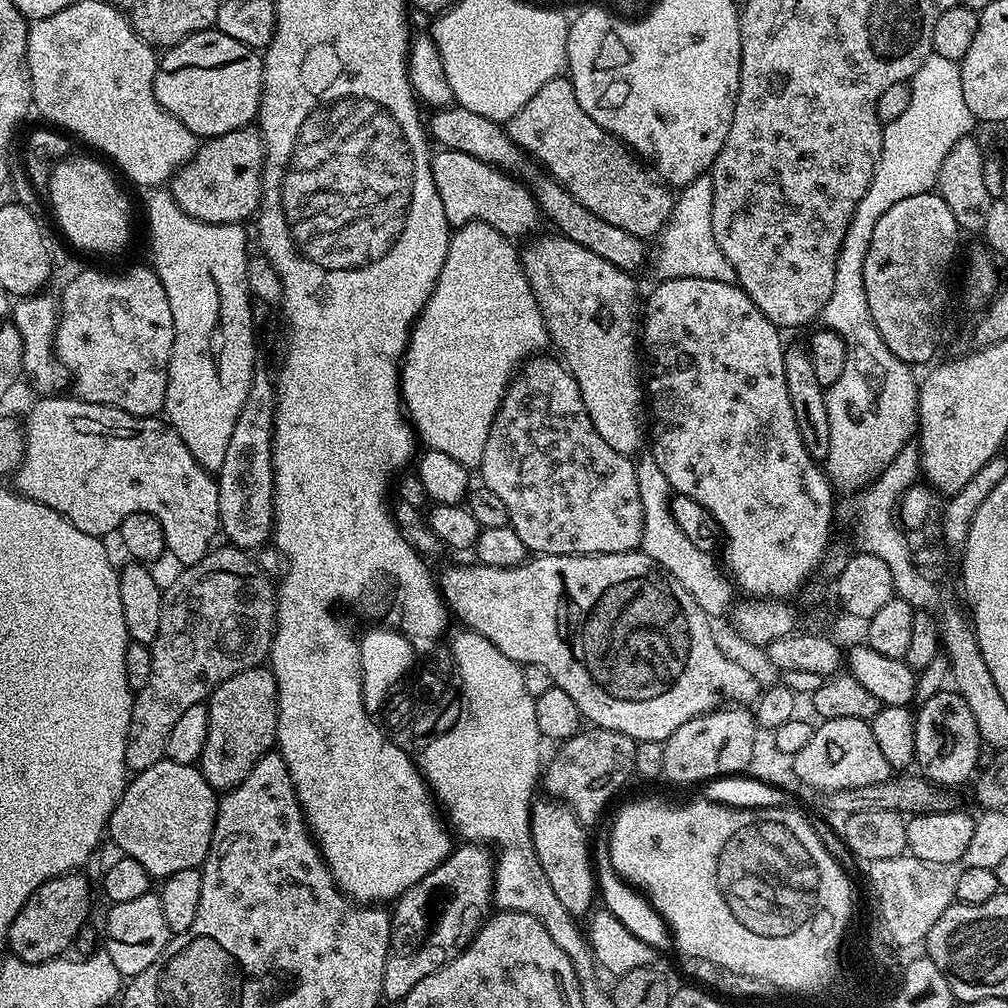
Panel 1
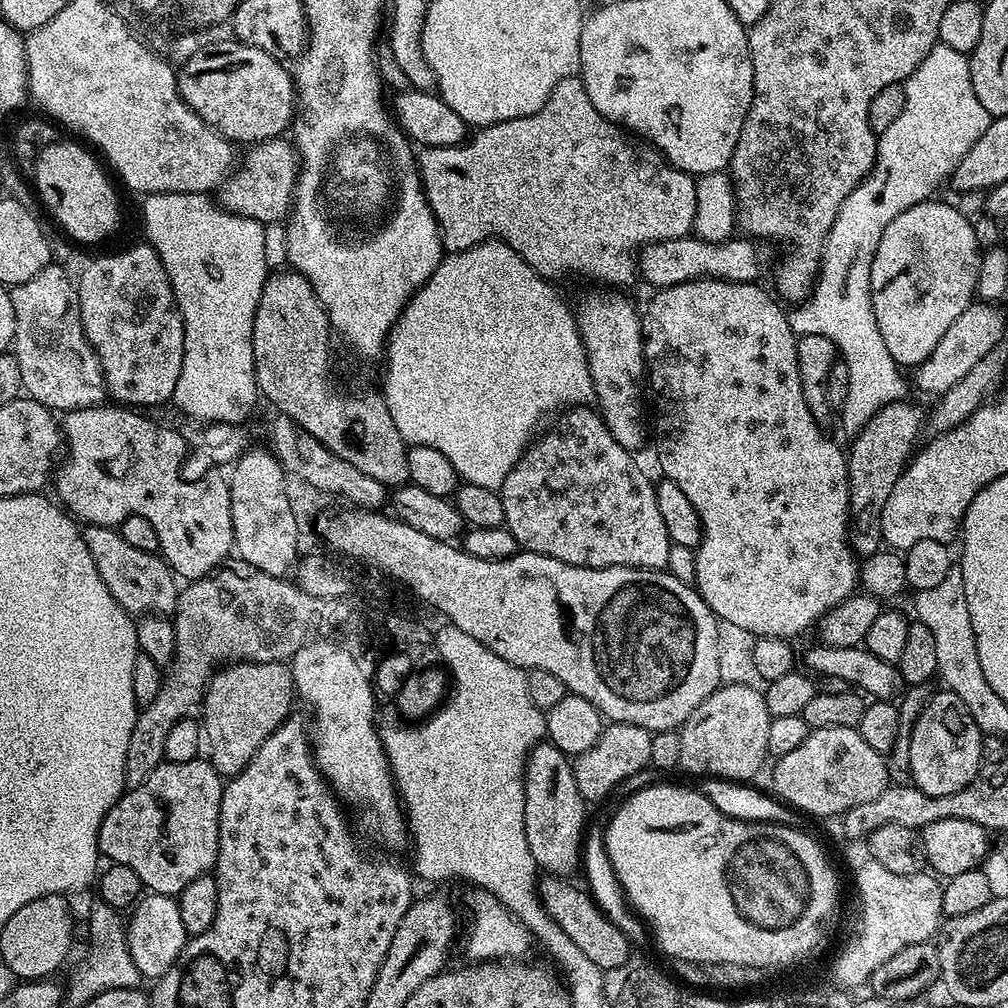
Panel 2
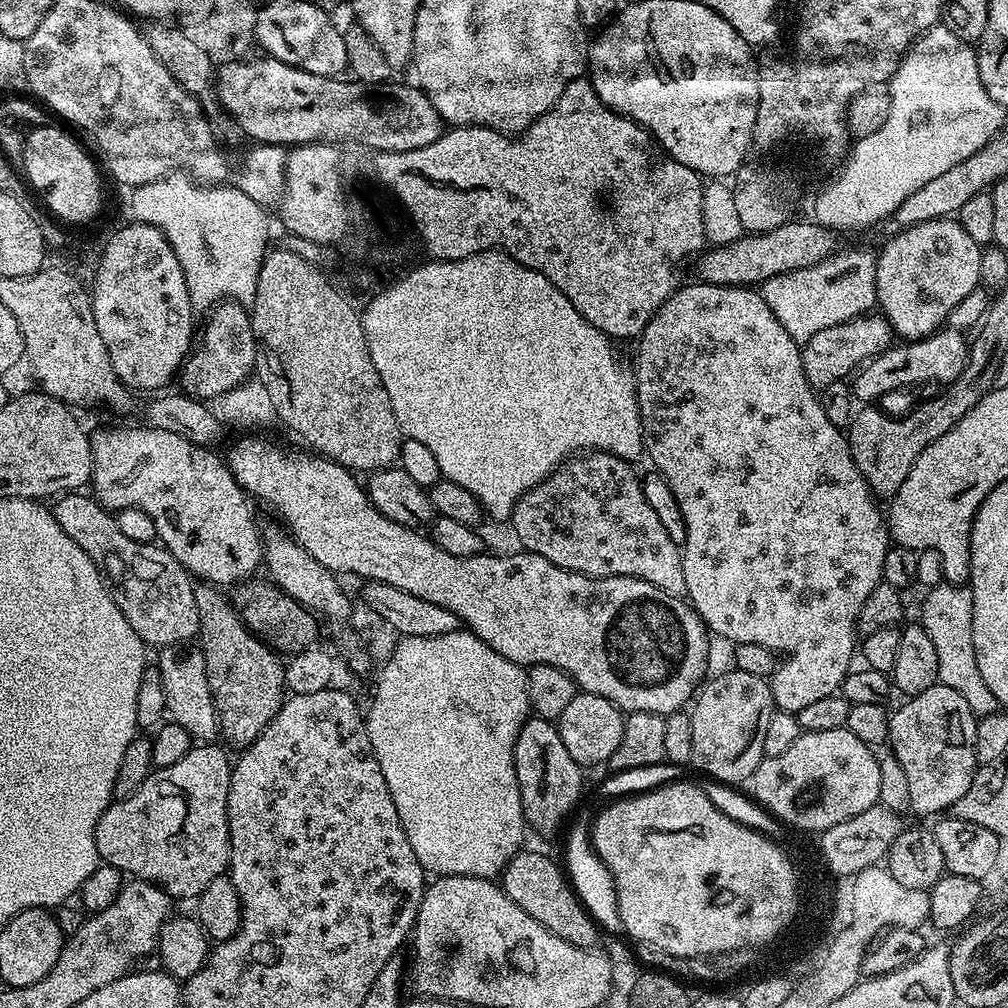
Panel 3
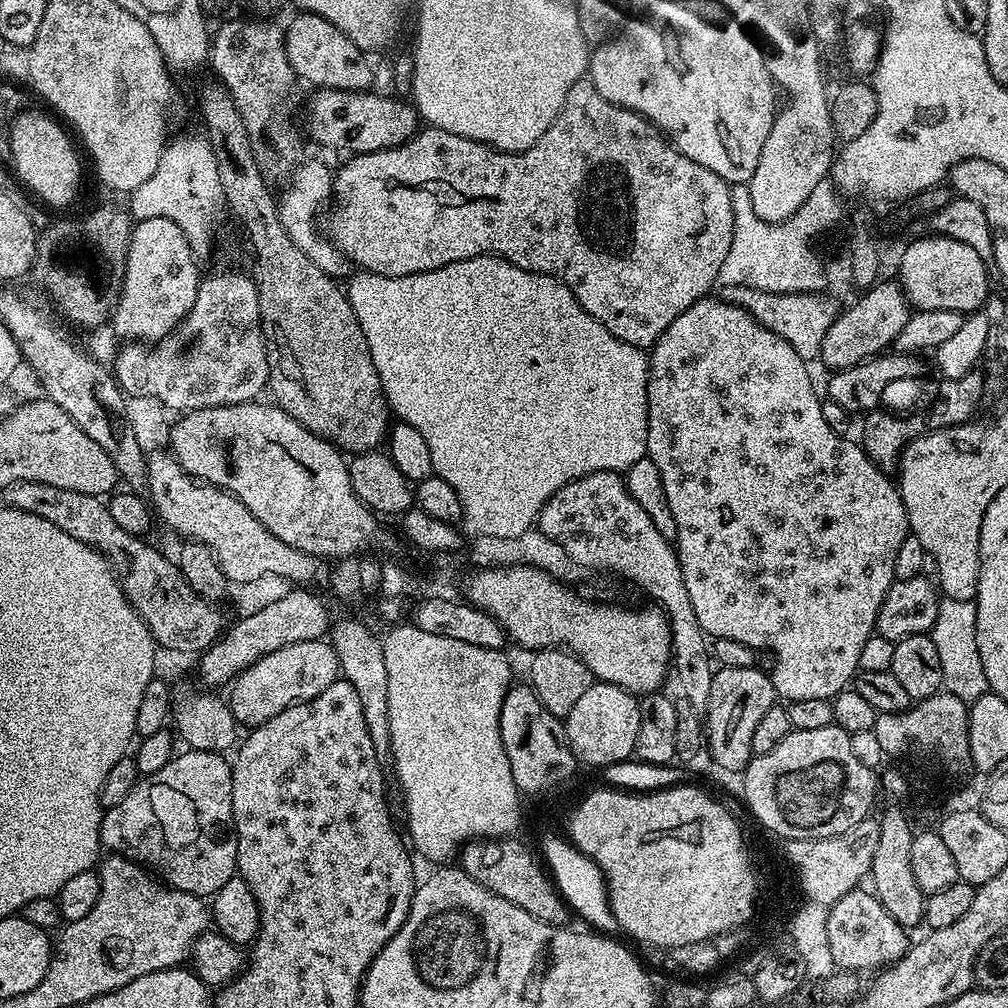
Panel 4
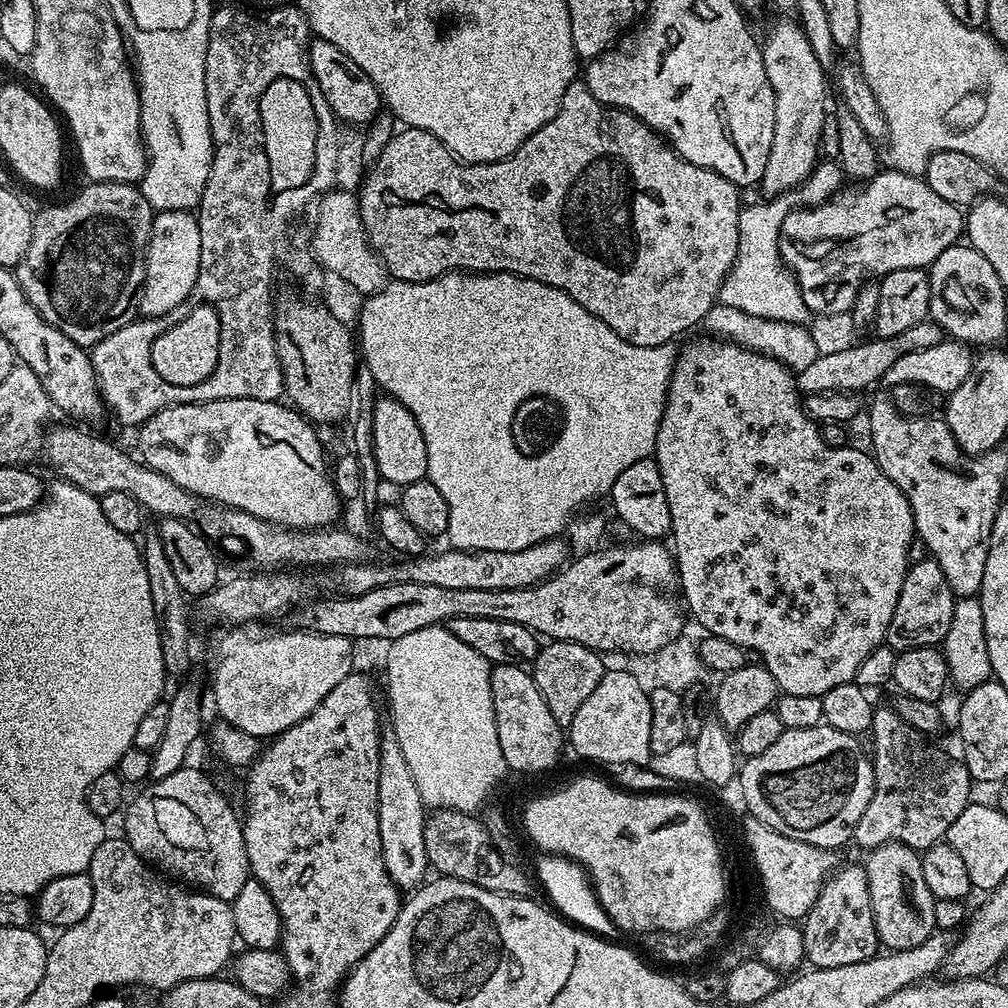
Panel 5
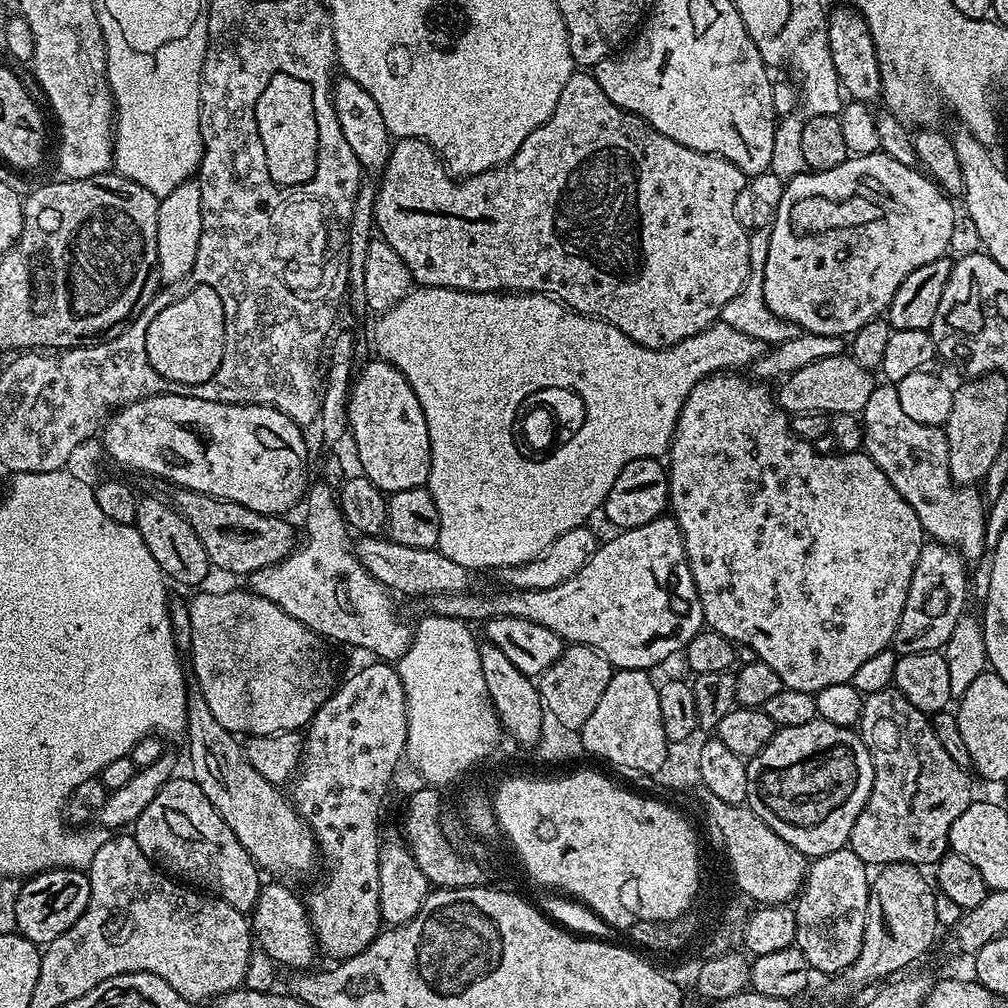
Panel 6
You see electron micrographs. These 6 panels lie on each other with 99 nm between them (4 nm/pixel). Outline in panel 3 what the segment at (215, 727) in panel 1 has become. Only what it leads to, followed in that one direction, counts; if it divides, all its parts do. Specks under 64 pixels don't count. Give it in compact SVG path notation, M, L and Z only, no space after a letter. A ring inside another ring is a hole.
M207 582L197 583L194 587L194 602L198 606L200 631L198 648L206 662L206 682L210 682L210 694L216 703L216 713L220 719L220 732L232 744L247 746L254 743L258 734L266 730L268 723L278 714L286 699L286 664L281 657L259 636L248 631L237 607L223 596L219 587Z

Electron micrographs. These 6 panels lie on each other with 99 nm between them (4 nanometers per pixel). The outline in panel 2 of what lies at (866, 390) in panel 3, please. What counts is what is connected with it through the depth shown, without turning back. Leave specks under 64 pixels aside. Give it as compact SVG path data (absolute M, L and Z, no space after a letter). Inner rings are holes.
M973 302L958 318L954 319L950 328L942 335L942 340L934 347L933 353L925 361L914 368L916 384L924 392L939 394L950 390L950 386L962 382L970 370L974 370L977 362L982 362L990 350L1006 334L1004 328L1004 312L992 302Z

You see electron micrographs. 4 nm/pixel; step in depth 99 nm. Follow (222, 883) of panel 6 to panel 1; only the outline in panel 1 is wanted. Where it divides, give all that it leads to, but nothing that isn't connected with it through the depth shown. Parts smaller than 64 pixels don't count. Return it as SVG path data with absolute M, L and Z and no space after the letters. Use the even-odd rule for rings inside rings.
M165 758L154 762L154 766L150 766L150 770L135 773L125 783L122 798L118 802L118 806L114 806L114 814L110 814L108 819L106 836L109 841L112 839L120 847L119 851L123 855L134 858L134 862L146 866L148 875L153 878L178 874L178 870L200 868L210 850L217 803L217 789L211 788L206 782L199 767L179 764Z

